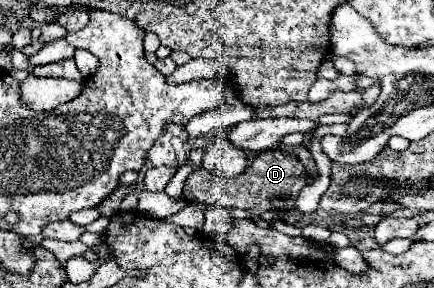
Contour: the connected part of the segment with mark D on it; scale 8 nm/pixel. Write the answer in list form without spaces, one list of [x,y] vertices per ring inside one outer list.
[[[274,147],[260,155],[254,155],[252,163],[244,169],[244,173],[234,179],[220,179],[202,169],[192,171],[184,183],[184,199],[206,205],[238,207],[254,215],[262,215],[264,211],[290,209],[304,185],[306,185],[306,175],[300,159],[294,153],[284,153],[280,147]]]

